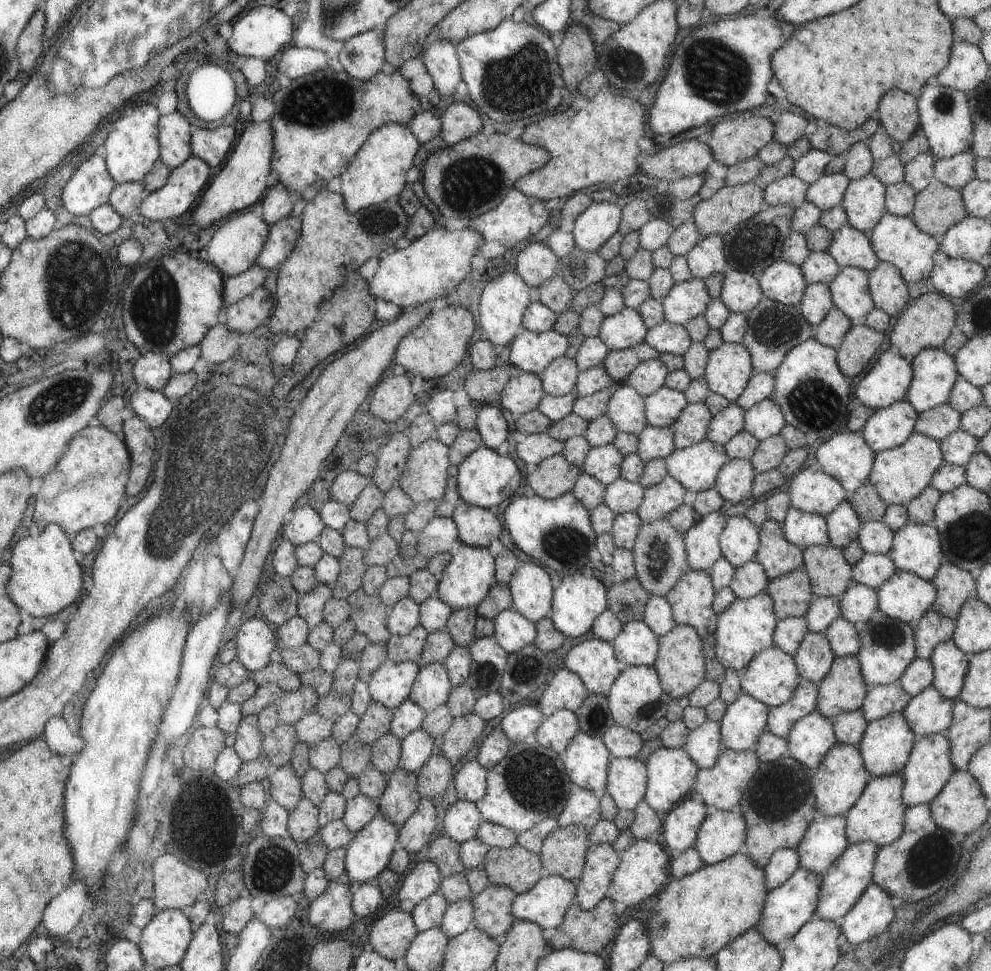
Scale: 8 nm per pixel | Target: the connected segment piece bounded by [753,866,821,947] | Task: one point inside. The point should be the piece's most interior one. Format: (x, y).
(787, 907)

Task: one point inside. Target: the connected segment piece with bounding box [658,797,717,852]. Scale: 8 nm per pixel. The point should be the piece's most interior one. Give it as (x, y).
(678, 830)

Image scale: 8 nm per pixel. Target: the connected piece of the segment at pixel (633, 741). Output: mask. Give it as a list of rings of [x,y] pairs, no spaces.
[[[615,724],[607,728],[600,739],[611,757],[634,757],[643,746],[639,733]]]

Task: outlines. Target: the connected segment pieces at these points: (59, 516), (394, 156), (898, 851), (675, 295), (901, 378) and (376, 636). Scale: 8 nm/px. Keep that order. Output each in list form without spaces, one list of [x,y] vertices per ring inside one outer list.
[[[85,426],[67,442],[63,456],[41,478],[41,486],[33,498],[32,522],[35,522],[39,531],[47,524],[57,524],[68,538],[95,524],[107,524],[115,516],[119,500],[123,498],[129,465],[127,448],[119,435],[114,435],[105,427]]]
[[[387,123],[369,133],[345,170],[339,174],[339,194],[349,214],[369,205],[395,198],[405,188],[407,170],[413,166],[413,156],[421,143],[403,124]]]
[[[915,804],[907,808],[903,814],[901,836],[880,847],[875,856],[871,883],[887,892],[891,900],[901,898],[903,902],[919,902],[921,898],[931,896],[941,886],[947,886],[949,880],[953,880],[959,858],[959,844],[955,842],[953,834],[931,822],[929,804]]]
[[[693,278],[674,283],[673,288],[660,301],[664,321],[684,326],[694,316],[701,315],[712,299],[702,279]]]
[[[892,349],[883,351],[875,364],[855,384],[855,398],[877,410],[905,399],[905,392],[912,377],[912,366]]]
[[[361,589],[352,592],[346,601],[356,632],[365,635],[371,644],[385,644],[390,635],[386,628],[390,607],[381,604],[378,595],[367,596]]]

